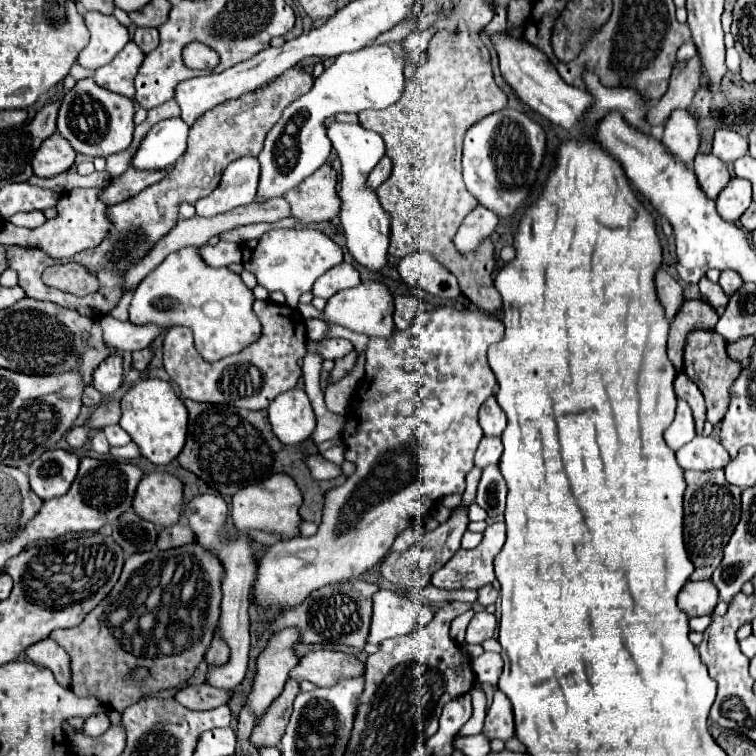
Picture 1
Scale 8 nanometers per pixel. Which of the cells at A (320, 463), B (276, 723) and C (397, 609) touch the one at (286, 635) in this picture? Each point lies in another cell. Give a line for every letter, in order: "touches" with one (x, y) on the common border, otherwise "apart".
A: apart
B: touches (272, 702)
C: apart

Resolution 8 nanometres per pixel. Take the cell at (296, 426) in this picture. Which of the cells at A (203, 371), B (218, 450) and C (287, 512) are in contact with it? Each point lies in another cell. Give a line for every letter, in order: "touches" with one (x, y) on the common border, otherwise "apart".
A: touches (279, 395)
B: touches (283, 443)
C: apart

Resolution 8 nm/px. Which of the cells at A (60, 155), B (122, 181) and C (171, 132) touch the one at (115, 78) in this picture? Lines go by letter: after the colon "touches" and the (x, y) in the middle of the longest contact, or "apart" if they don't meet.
A: apart
B: apart
C: apart

